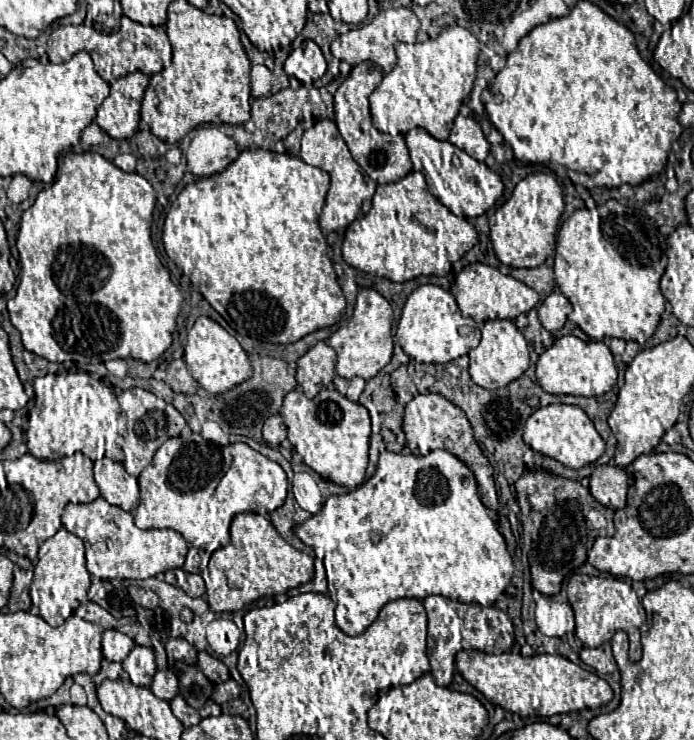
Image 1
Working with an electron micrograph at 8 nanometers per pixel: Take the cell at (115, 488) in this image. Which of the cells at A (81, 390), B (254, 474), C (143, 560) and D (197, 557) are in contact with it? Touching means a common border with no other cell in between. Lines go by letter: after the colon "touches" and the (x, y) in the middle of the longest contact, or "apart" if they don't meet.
A: touches (108, 458)
B: touches (139, 495)
C: touches (115, 505)
D: apart

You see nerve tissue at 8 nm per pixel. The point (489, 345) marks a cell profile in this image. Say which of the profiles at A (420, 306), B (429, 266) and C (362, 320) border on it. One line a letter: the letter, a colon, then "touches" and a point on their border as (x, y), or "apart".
A: touches (479, 341)
B: apart
C: apart

